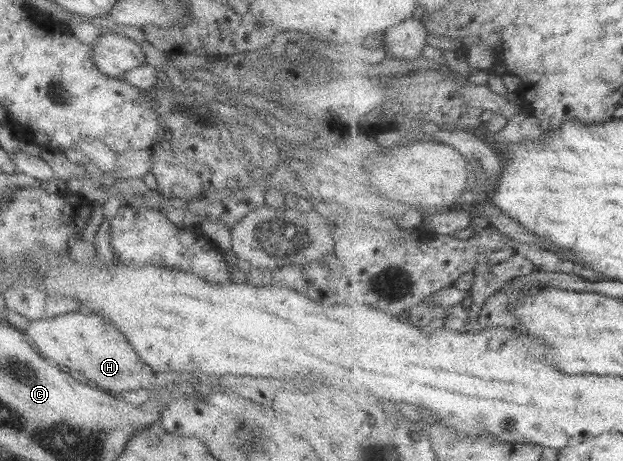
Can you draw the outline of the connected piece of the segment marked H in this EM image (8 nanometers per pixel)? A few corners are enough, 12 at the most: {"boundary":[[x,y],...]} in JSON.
{"boundary":[[82,311],[25,323],[31,347],[108,393],[155,372],[117,328]]}

